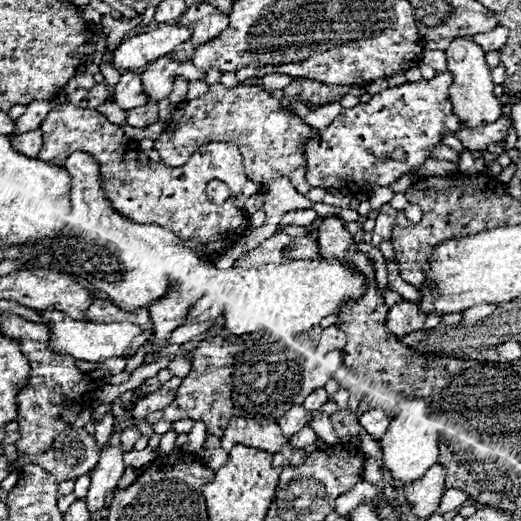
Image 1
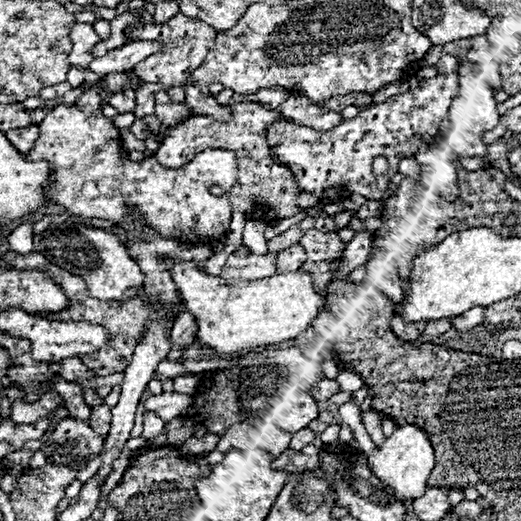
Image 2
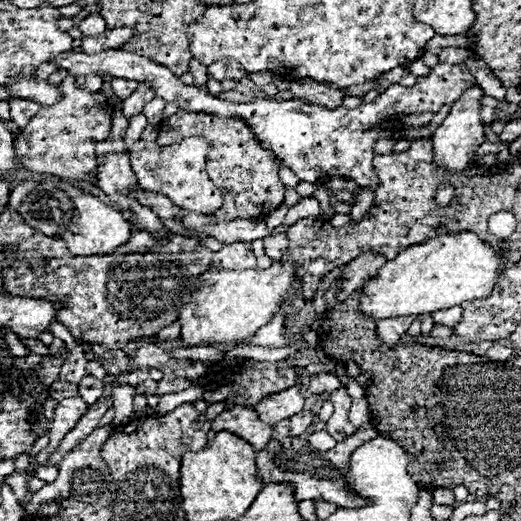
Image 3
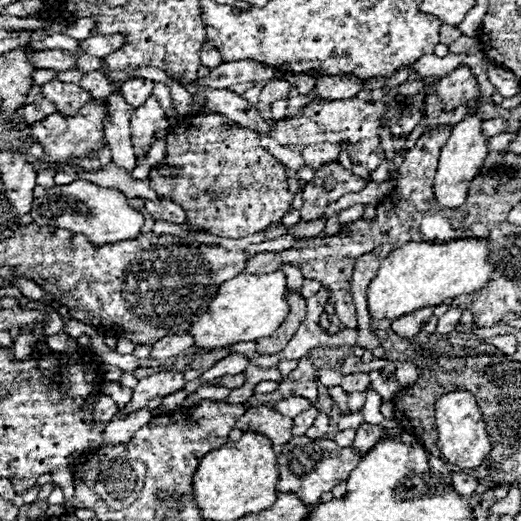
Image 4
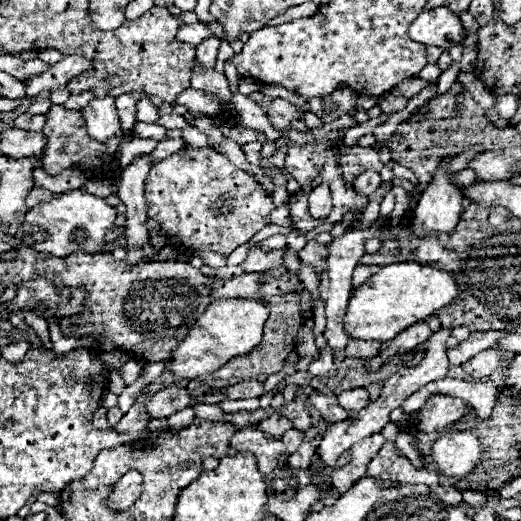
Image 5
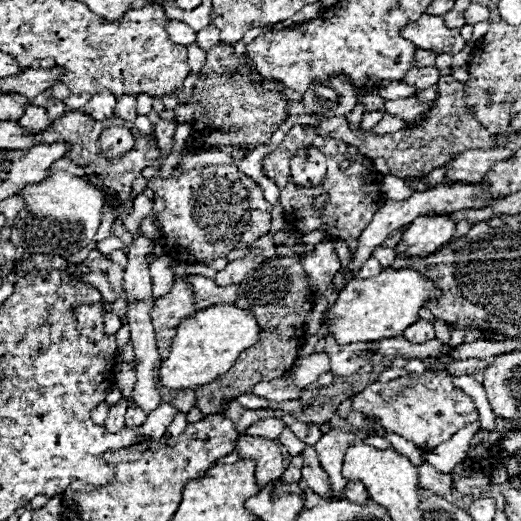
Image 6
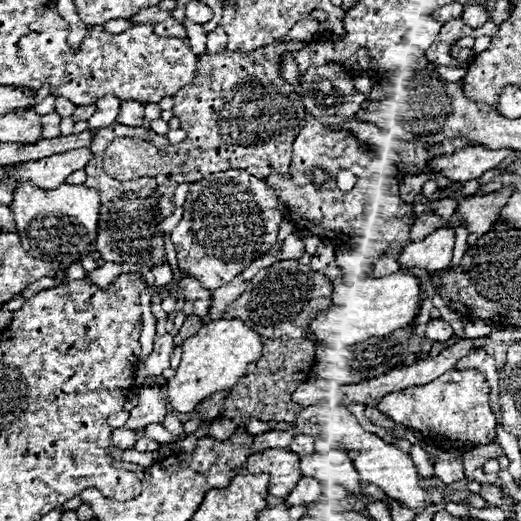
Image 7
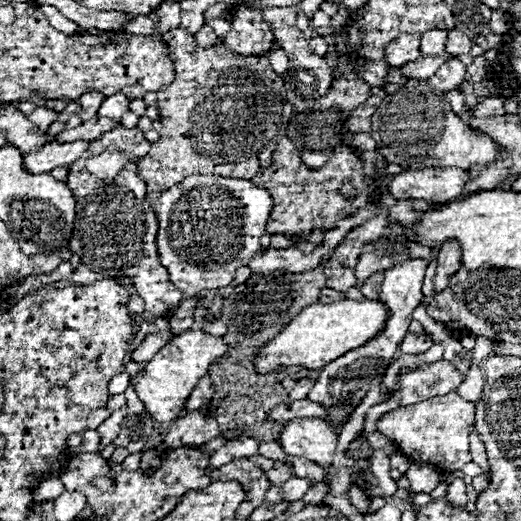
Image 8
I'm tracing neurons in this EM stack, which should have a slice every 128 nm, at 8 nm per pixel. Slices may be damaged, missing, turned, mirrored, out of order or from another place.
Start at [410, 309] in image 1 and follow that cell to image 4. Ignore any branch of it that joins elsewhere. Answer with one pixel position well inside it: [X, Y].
[409, 326]

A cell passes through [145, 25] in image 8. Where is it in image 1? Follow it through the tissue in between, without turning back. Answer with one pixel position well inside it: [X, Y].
[340, 32]

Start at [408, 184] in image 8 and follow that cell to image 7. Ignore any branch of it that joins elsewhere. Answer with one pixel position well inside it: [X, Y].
[468, 164]

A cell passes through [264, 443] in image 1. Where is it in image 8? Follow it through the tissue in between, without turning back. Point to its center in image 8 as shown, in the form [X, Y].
[255, 483]

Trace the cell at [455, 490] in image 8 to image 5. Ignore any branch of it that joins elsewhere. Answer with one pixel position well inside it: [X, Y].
[485, 518]

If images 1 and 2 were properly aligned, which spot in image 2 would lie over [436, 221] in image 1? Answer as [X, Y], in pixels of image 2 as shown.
[438, 220]

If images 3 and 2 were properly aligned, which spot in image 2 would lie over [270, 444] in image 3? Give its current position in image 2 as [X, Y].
[286, 455]

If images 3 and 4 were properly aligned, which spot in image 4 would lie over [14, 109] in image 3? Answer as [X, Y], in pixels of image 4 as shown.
[28, 112]

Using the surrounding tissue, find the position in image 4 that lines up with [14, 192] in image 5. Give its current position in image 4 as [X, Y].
[25, 173]

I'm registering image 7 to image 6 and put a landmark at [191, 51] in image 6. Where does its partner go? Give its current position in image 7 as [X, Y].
[197, 60]

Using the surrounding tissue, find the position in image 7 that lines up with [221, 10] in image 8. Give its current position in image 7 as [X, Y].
[232, 6]

